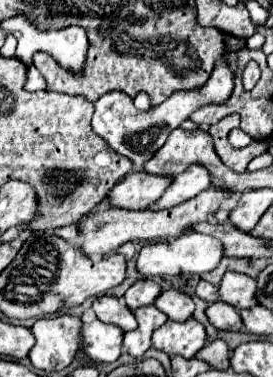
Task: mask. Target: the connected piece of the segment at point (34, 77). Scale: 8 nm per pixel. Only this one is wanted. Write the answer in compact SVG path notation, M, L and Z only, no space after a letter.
M29 66L25 89L31 92L46 89L46 81L35 66Z

